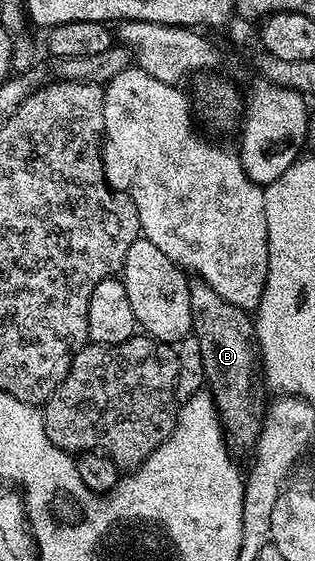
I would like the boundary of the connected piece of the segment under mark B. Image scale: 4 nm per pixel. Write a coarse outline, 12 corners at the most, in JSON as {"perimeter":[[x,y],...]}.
{"perimeter":[[189,286],[191,334],[232,447],[254,447],[265,401],[248,311]]}

